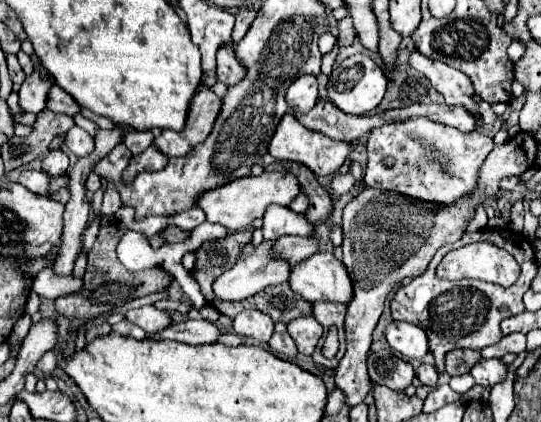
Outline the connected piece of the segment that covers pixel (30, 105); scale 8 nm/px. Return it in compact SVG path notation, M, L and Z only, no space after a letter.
M33 54L31 60L33 60L33 72L21 84L19 104L25 112L39 114L47 108L47 94L53 86L53 76L43 68L37 54Z

